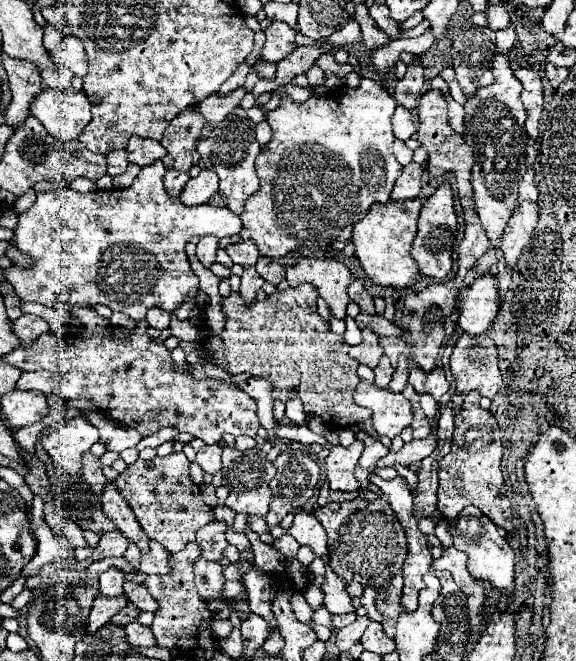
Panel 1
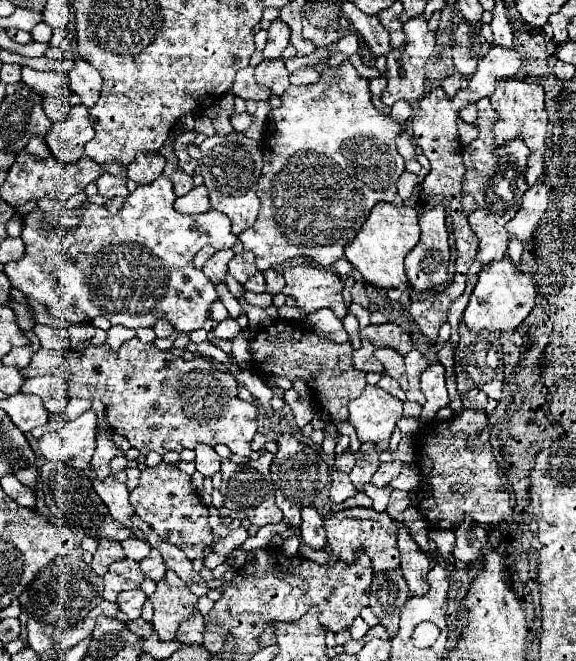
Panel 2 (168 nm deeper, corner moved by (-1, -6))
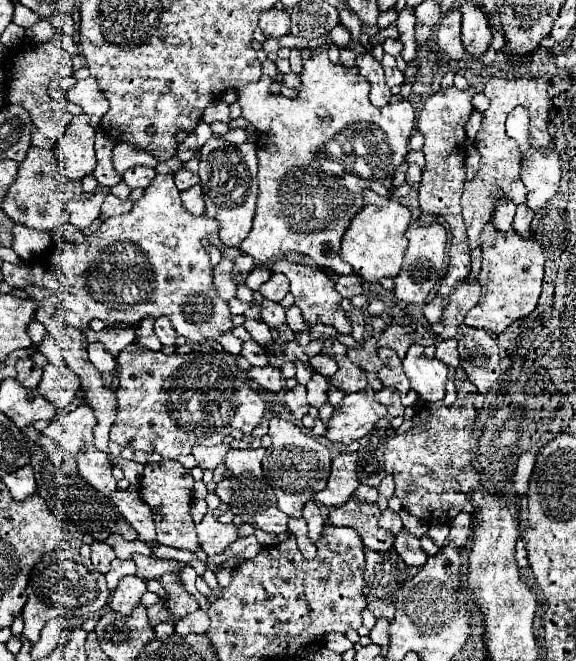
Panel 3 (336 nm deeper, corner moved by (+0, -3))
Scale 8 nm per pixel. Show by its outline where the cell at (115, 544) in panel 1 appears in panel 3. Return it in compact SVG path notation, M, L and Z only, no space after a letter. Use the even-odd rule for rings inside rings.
M92 543L92 563L94 563L94 567L100 571L100 573L108 573L108 569L110 569L110 561L116 557L116 553L114 553L114 549L110 547L110 545L106 545L106 543Z

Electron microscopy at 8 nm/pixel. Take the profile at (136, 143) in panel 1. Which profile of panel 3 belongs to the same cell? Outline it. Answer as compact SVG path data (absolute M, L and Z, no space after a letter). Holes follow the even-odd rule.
M132 167L124 173L124 183L130 189L138 189L138 187L146 189L154 177L156 177L156 173L152 167Z

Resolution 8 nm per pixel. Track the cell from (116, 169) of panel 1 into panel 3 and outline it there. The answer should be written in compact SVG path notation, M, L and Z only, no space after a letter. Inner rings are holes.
M98 187L94 193L82 193L80 199L68 201L68 213L70 213L70 223L76 225L80 231L92 225L92 221L100 215L100 207L104 203L104 197L110 193L106 187Z

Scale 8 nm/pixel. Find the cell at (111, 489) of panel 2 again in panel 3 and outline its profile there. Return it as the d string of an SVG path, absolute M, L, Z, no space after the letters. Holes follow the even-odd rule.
M86 447L78 451L78 473L86 479L88 485L98 489L104 495L116 491L116 479L112 477L112 465L108 457L96 447Z

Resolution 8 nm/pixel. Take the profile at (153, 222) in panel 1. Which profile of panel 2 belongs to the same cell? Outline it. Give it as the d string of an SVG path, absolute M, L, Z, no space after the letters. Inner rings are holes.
M161 174L151 184L139 186L125 198L123 208L113 214L105 206L91 202L81 204L81 224L75 230L63 230L61 226L49 226L41 216L41 210L35 208L23 220L21 238L25 242L25 254L19 260L5 264L5 274L11 286L23 292L27 298L41 302L47 312L55 318L69 322L91 322L93 316L107 316L111 324L121 324L127 328L153 326L159 318L165 318L173 328L189 334L197 328L203 328L203 322L209 318L209 304L217 298L215 284L201 272L195 270L191 260L207 244L213 248L233 248L237 236L231 232L231 222L225 214L209 210L205 214L181 214L173 208L175 192L165 174Z

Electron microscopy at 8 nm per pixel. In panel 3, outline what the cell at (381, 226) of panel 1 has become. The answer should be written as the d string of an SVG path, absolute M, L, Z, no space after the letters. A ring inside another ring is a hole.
M368 189L368 191L364 191L364 207L350 221L348 229L344 231L340 257L346 263L350 263L352 269L364 281L376 283L382 277L394 277L402 267L402 259L404 259L406 243L408 243L404 233L406 233L408 225L410 225L408 207L404 207L398 201L392 201L388 197L380 197Z

